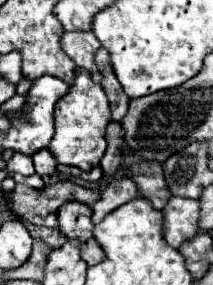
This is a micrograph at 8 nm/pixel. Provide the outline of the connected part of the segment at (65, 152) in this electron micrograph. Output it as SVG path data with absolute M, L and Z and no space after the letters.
M82 70L76 76L68 94L56 102L54 122L56 122L56 134L48 146L48 152L56 158L58 164L76 166L84 172L92 170L92 166L96 166L106 152L104 132L110 122L110 106L102 86L90 82L90 74L86 70Z

